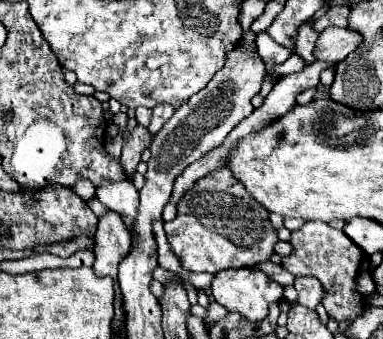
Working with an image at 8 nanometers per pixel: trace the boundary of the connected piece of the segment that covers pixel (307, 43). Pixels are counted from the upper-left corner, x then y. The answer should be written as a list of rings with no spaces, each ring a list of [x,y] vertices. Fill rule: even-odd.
[[[306,20],[298,26],[298,32],[296,36],[292,38],[294,42],[294,54],[300,56],[306,64],[314,64],[318,58],[316,58],[316,40],[318,40],[320,32],[314,30],[312,26],[312,20]]]

